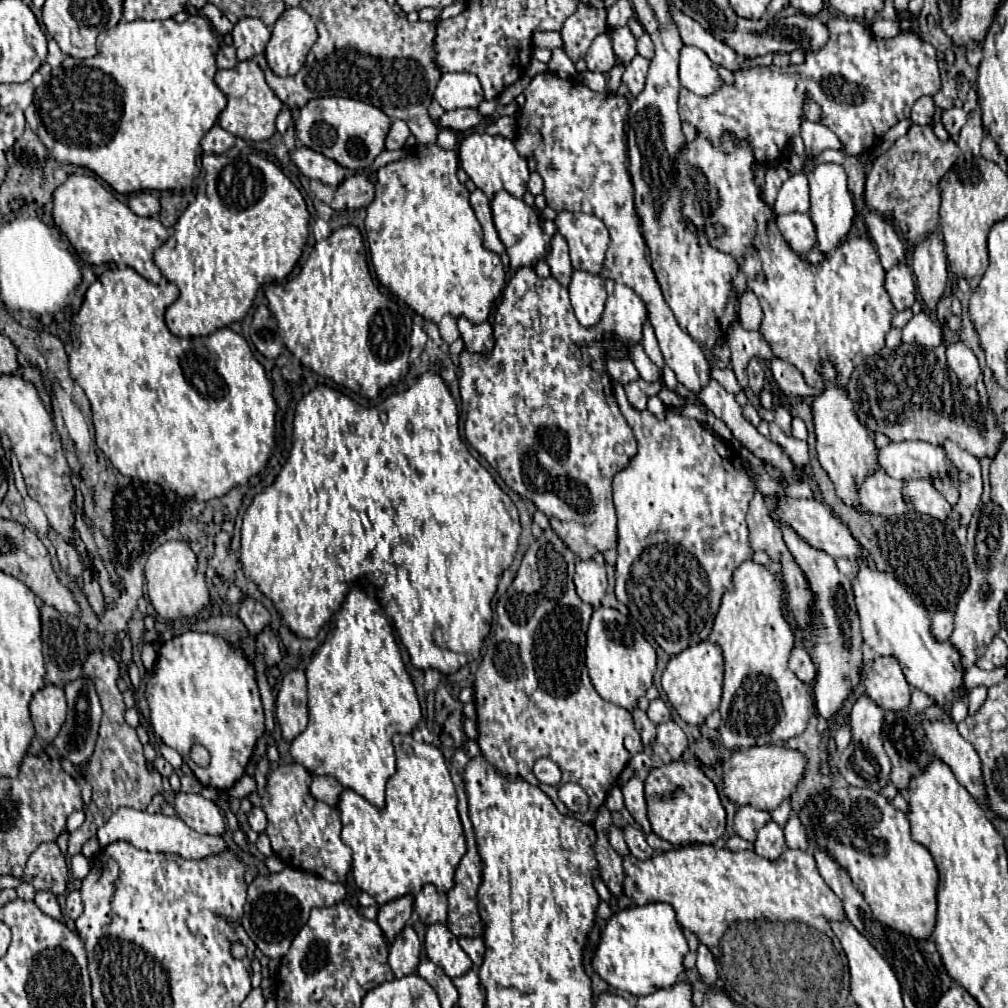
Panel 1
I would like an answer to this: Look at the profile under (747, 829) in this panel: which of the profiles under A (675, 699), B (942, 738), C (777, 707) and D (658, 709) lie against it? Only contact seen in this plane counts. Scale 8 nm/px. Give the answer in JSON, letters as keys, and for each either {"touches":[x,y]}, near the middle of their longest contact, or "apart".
{"A":"apart","B":"apart","C":"apart","D":"apart"}

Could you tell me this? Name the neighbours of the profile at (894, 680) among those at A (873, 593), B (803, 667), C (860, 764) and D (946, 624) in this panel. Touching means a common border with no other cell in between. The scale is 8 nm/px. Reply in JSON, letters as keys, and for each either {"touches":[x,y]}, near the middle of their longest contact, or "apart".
{"A":{"touches":[900,666]},"B":"apart","C":{"touches":[873,699]},"D":"apart"}

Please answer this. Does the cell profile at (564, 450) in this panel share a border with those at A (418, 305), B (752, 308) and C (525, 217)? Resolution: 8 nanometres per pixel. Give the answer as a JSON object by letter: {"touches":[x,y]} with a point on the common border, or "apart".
{"A":{"touches":[500,297]},"B":"apart","C":{"touches":[522,267]}}

